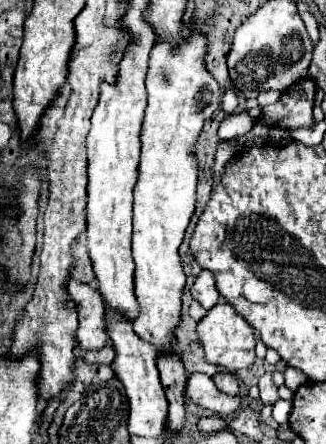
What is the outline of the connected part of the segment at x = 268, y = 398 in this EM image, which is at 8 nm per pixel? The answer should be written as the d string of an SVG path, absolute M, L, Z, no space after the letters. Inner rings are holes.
M263 374L259 380L259 392L261 392L261 402L263 404L275 404L279 400L277 396L277 386L271 380L271 374Z

